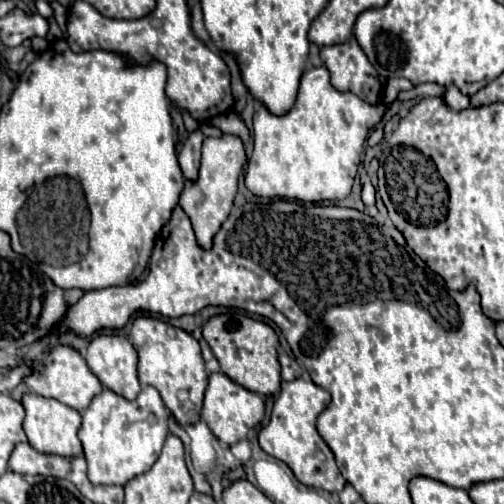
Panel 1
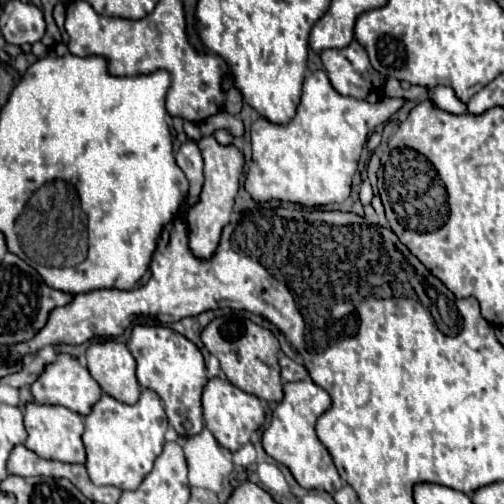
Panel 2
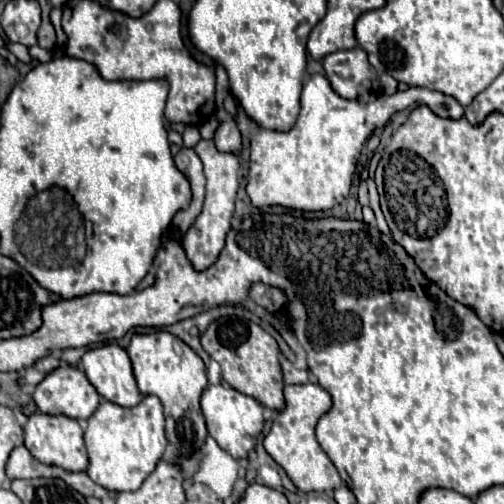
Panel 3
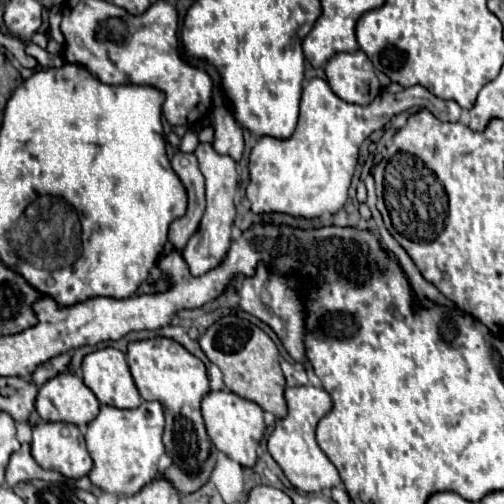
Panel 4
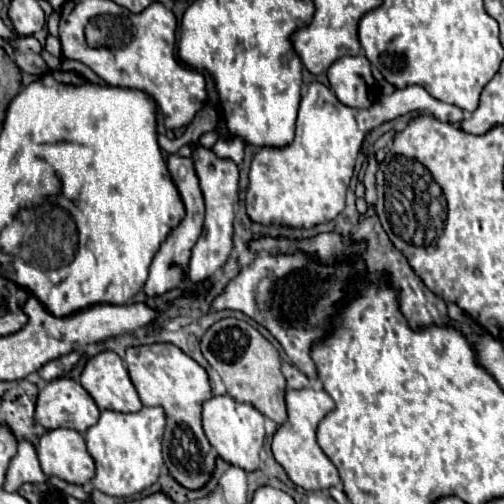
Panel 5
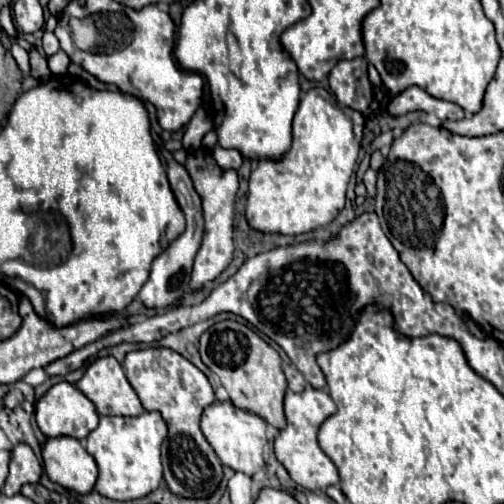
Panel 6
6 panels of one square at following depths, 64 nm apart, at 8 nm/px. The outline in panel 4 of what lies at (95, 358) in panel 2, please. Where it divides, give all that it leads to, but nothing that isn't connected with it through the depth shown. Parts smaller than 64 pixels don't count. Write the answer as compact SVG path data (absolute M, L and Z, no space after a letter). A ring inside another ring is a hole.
M100 348L86 354L82 370L84 384L102 404L116 408L138 408L142 404L126 356L118 348Z

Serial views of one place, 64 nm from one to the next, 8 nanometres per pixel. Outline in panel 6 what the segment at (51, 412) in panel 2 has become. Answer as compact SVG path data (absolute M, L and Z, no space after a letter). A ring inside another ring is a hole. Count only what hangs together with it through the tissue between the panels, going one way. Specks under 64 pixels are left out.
M72 436L48 438L42 446L44 470L52 482L58 482L78 494L94 488L98 468L94 458Z

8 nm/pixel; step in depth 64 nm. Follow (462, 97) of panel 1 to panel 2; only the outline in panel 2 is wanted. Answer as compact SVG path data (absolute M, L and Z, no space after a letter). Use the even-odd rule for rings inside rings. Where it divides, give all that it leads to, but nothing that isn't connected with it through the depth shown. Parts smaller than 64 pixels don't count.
M436 86L436 88L432 88L430 90L430 98L432 98L432 102L438 106L438 108L442 108L442 110L446 110L446 112L452 112L452 114L462 114L462 112L466 112L466 104L456 96L456 92L452 90L452 88L448 88L448 86Z

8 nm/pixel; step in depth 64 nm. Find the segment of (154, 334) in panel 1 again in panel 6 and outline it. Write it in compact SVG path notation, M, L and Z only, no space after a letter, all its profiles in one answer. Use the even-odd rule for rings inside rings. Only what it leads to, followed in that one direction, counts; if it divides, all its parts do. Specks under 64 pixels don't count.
M172 348L132 350L122 366L144 410L158 410L168 426L168 436L162 442L162 464L170 490L188 498L210 496L222 480L222 462L200 430L202 410L216 400L206 374Z

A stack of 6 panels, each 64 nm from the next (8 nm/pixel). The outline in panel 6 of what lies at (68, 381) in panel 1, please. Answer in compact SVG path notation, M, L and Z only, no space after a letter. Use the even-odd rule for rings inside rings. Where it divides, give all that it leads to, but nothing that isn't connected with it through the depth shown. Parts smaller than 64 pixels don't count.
M58 382L42 394L36 402L36 422L44 436L76 436L78 440L86 438L98 424L96 406L70 382Z

